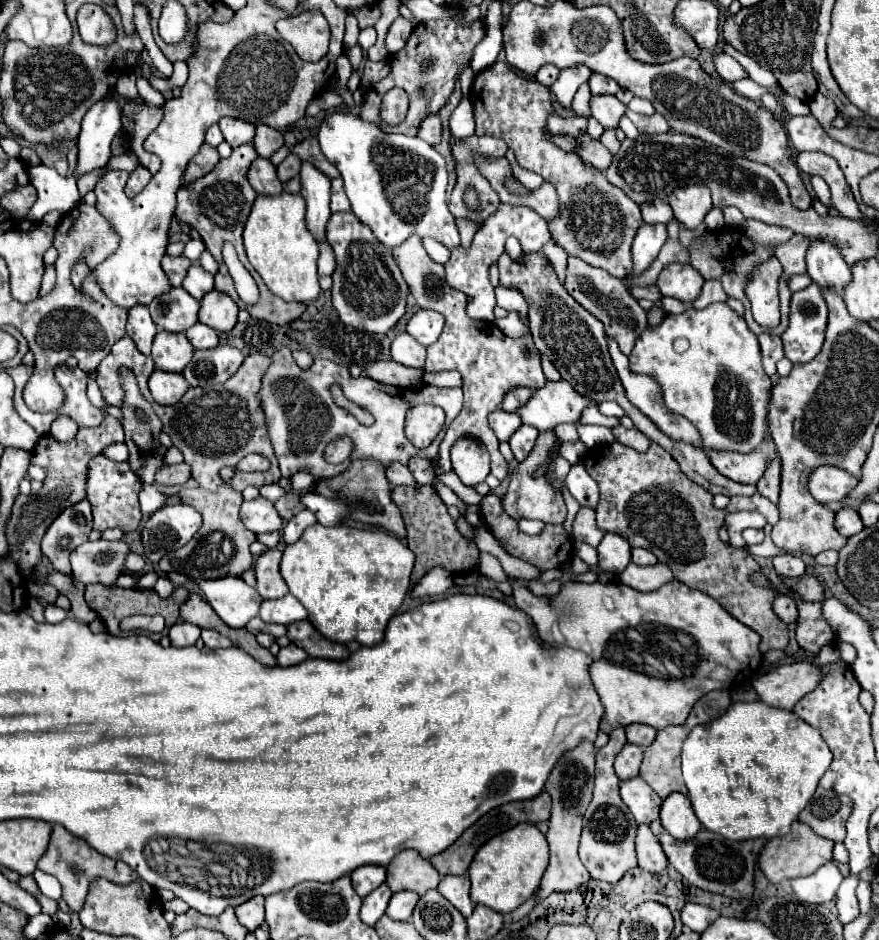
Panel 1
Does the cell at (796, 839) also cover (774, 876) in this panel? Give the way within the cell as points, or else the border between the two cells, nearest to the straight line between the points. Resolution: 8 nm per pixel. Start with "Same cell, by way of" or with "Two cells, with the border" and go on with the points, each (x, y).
Same cell, by way of (784, 857)

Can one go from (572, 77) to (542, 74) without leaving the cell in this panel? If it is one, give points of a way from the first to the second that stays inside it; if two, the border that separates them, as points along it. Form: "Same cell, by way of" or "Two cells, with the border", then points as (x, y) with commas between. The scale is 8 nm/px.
Two cells, with the border (550, 88), (551, 84), (553, 84), (553, 82), (555, 82), (555, 80), (559, 78), (560, 69)

